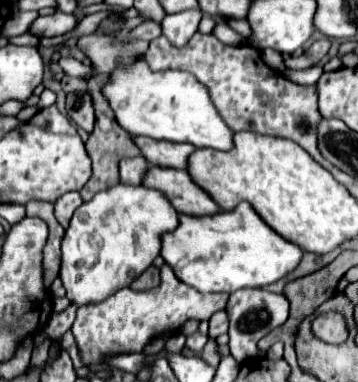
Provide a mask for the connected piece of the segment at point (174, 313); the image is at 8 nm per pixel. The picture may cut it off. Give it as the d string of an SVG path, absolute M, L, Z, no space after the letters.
M164 264L160 268L162 272L162 284L154 290L146 290L146 292L136 292L130 288L122 288L116 294L112 294L110 298L106 298L100 304L86 304L78 308L76 314L76 322L72 326L72 334L78 342L82 360L86 366L90 364L100 364L104 354L126 354L126 352L142 352L142 348L146 346L146 342L150 342L154 336L158 334L174 334L180 330L182 322L196 318L196 320L210 320L210 316L218 310L224 310L226 302L228 302L228 294L220 292L220 294L200 294L198 290L194 290L192 286L180 282L174 274L172 268L168 268L168 264Z

